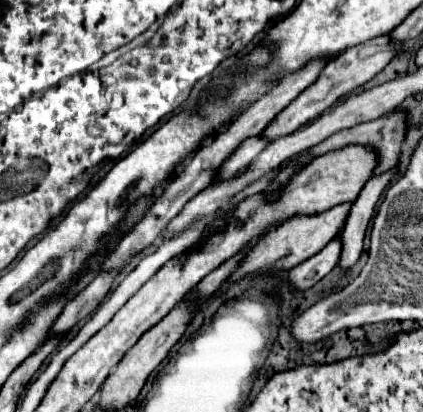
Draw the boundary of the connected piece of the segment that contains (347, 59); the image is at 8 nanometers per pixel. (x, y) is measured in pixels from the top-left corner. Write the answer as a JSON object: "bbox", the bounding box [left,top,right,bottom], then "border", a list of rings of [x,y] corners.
{"bbox":[263,35,401,139],"border":[[[379,35],[377,39],[369,39],[369,43],[361,43],[357,47],[349,47],[349,51],[341,53],[337,59],[333,59],[325,71],[321,73],[321,77],[317,79],[317,83],[313,83],[311,87],[307,87],[289,107],[285,107],[277,119],[273,119],[269,123],[269,127],[263,131],[265,137],[269,139],[279,139],[283,135],[289,135],[293,131],[297,131],[301,125],[305,125],[307,121],[319,117],[325,109],[329,109],[339,97],[351,93],[355,87],[371,81],[379,71],[383,71],[391,59],[399,53],[401,43],[393,43],[393,39],[389,35]]]}

